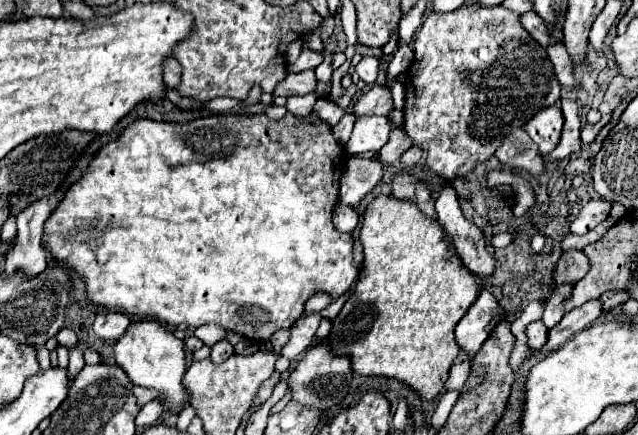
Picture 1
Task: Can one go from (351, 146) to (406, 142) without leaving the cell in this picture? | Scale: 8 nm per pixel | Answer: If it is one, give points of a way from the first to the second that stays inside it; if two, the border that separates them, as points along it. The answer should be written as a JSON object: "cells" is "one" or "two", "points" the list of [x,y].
{"cells":"two","points":[[377,154],[380,152],[380,149],[382,149],[382,147],[384,147],[384,145],[388,143],[391,130]]}

